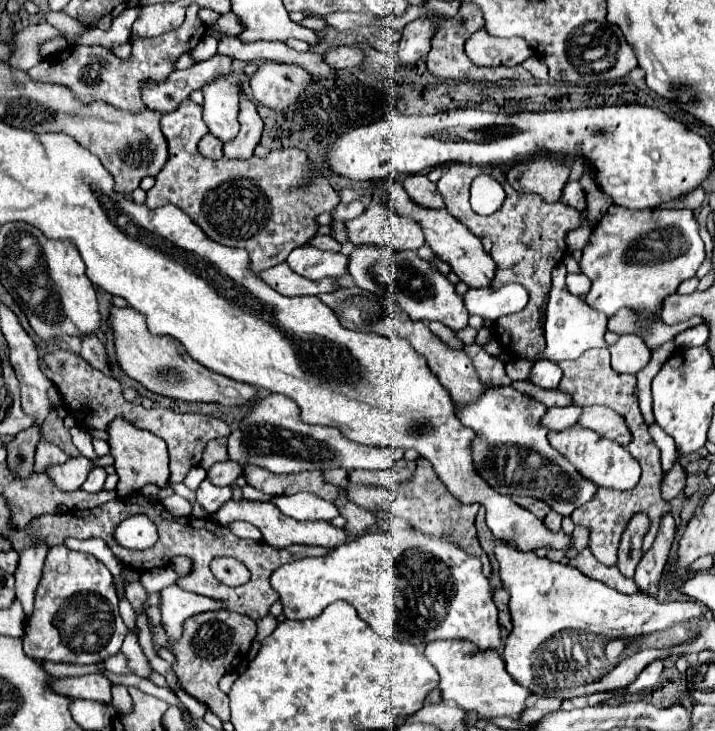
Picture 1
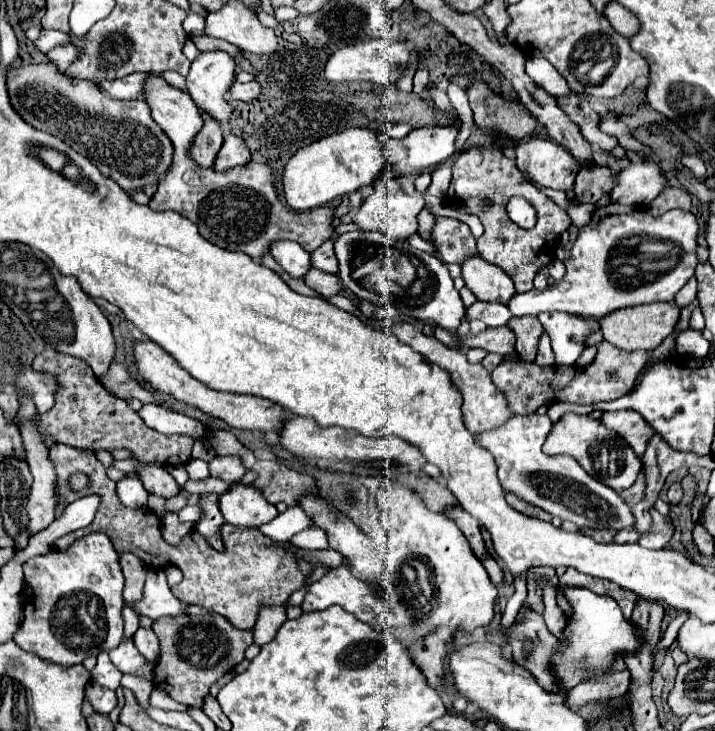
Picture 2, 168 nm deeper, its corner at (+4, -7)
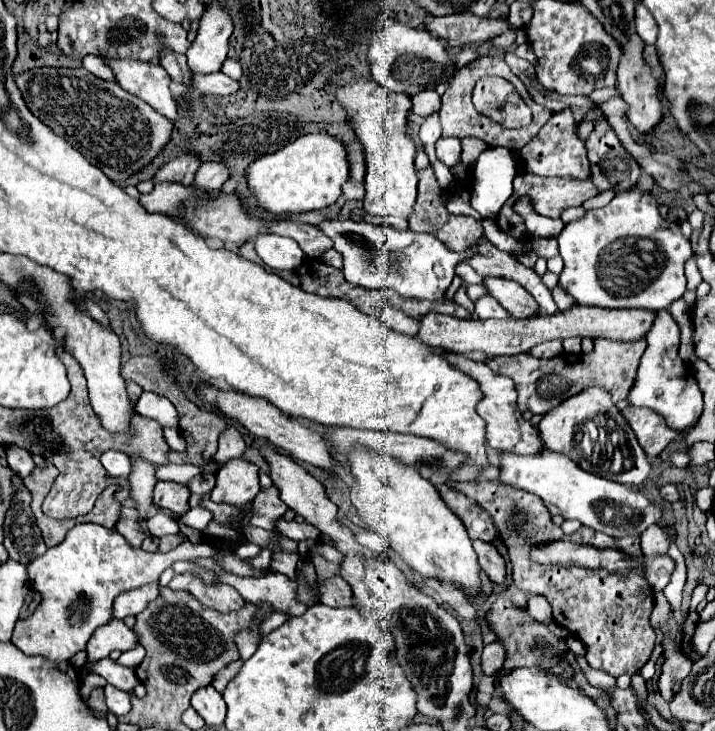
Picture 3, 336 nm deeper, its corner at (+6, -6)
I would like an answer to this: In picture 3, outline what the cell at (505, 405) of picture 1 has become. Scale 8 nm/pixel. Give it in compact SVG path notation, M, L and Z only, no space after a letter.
M543 449L535 455L517 455L513 451L497 451L497 453L499 453L497 461L499 483L535 493L537 497L543 499L551 515L577 519L583 525L603 531L611 537L641 535L645 527L661 521L661 507L655 507L653 501L647 499L643 493L625 487L621 483L607 481L603 477L587 473L575 461L571 461L561 453L553 453L549 449Z

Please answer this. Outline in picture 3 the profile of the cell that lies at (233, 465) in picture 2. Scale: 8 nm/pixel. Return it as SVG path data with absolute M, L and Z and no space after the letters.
M227 427L227 431L219 439L219 451L217 451L217 465L223 467L231 459L241 459L245 453L245 441L241 433L233 427Z

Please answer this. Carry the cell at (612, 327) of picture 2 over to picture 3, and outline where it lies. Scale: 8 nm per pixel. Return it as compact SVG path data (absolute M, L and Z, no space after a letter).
M575 305L565 313L555 315L539 315L533 319L505 319L505 321L473 321L473 319L457 319L449 315L429 313L421 319L419 339L431 347L439 347L453 353L471 353L483 351L487 355L519 355L527 353L533 345L545 343L551 339L567 339L567 337L603 337L617 343L633 343L643 339L653 327L657 313L649 309L593 309Z

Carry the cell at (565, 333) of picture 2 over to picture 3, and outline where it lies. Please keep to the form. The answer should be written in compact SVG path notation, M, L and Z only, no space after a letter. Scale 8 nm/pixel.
M481 297L475 301L475 313L479 315L479 319L511 319L513 315L501 307L497 301L493 301L493 297Z

